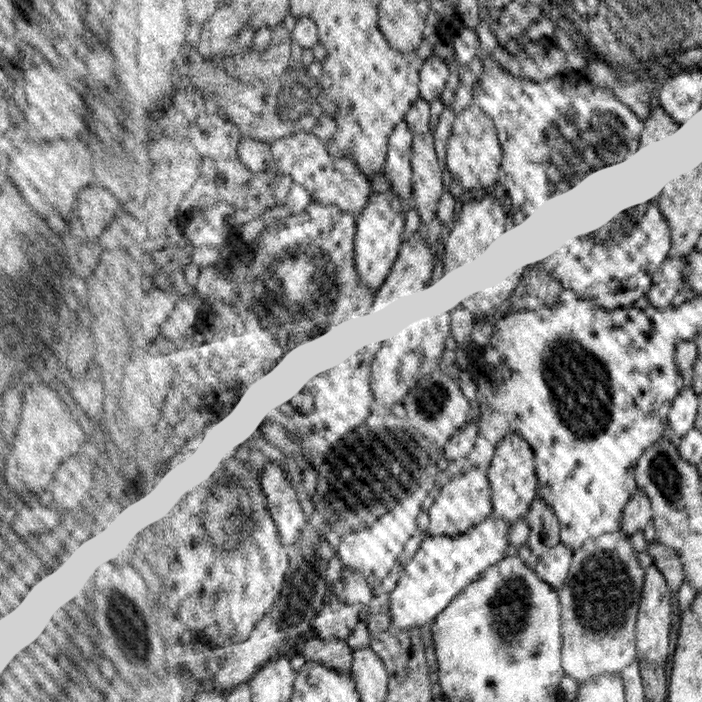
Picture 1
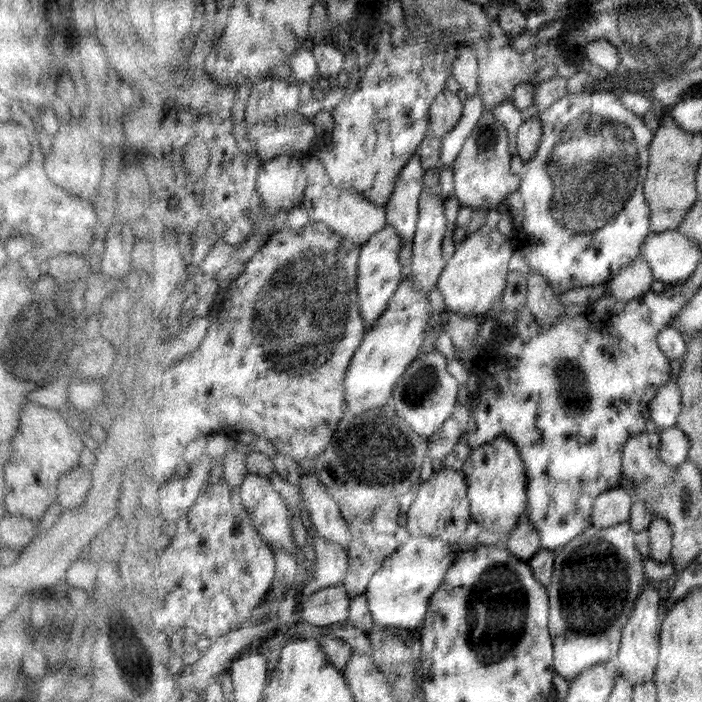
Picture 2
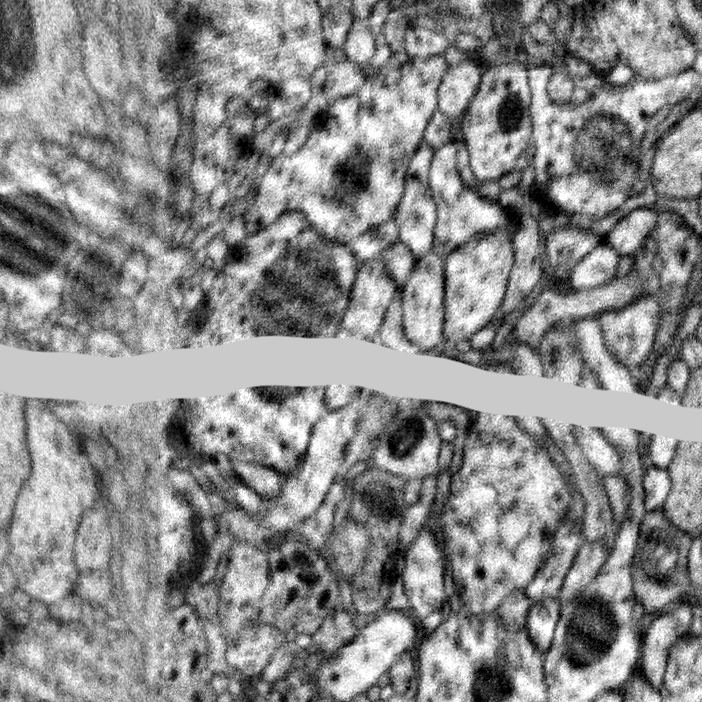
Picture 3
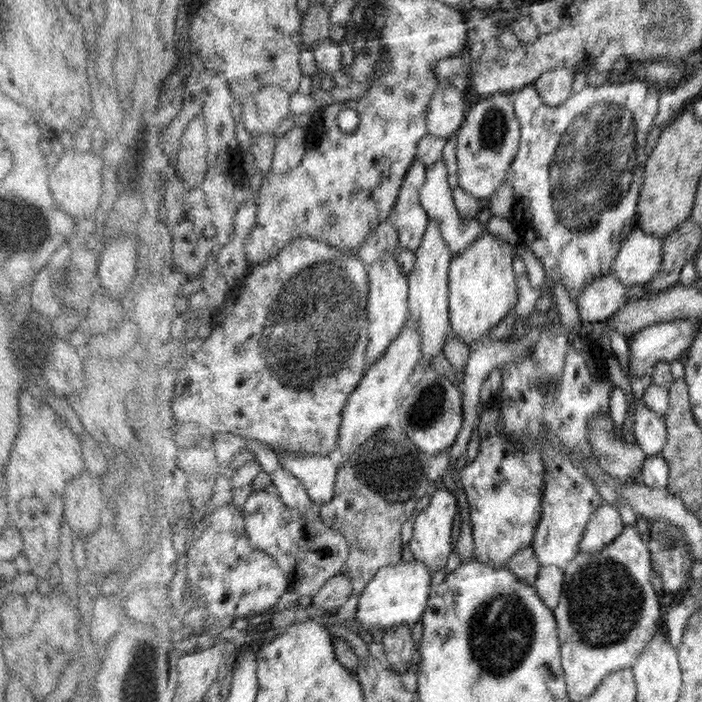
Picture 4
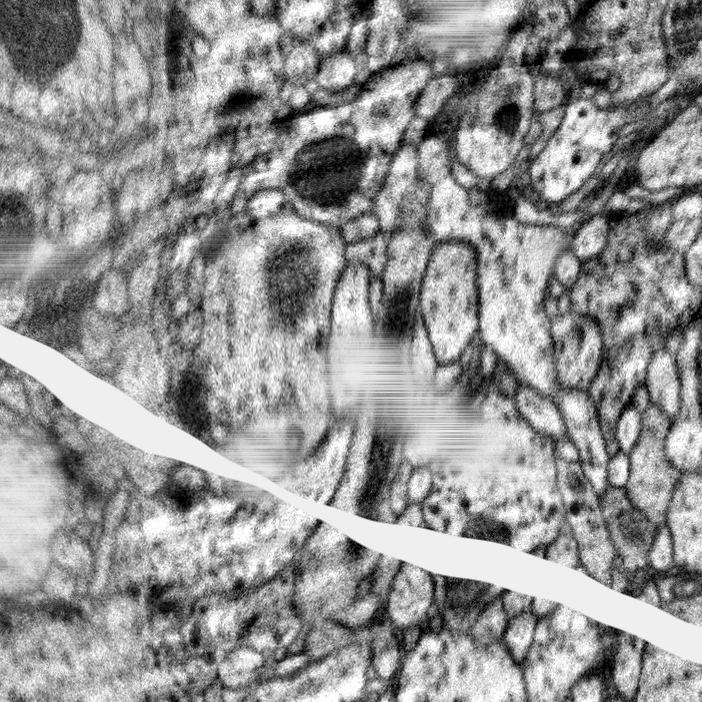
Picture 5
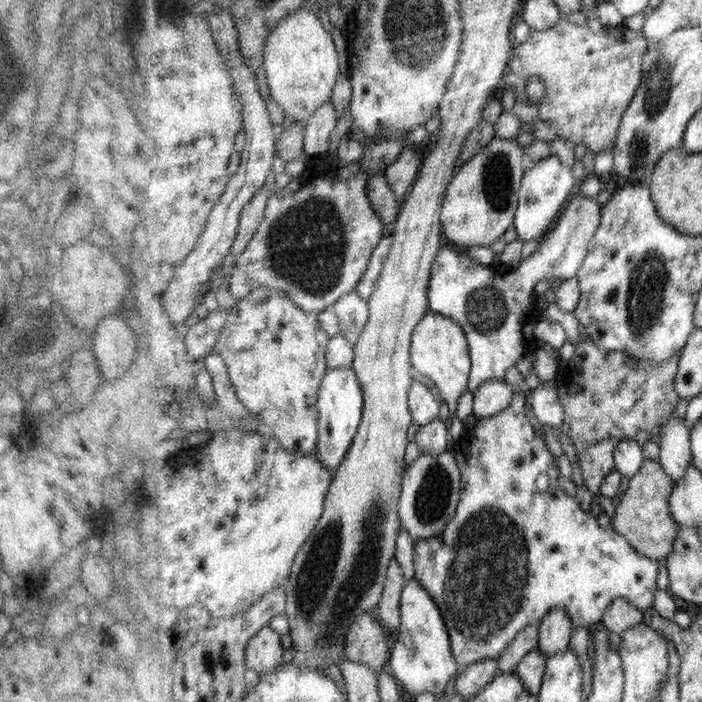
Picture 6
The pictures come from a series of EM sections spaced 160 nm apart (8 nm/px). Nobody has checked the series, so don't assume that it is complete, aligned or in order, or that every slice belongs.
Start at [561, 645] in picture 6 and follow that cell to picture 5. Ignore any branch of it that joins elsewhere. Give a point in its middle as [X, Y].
[563, 558]

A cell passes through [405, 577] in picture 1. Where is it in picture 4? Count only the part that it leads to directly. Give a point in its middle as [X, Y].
[400, 594]

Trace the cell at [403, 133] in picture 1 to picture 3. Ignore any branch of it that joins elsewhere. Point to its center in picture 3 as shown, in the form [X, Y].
[419, 215]

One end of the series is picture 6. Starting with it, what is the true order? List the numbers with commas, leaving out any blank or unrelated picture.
6, 5, 3, 4, 2, 1

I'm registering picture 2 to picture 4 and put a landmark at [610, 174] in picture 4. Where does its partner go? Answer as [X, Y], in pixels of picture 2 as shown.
[607, 180]

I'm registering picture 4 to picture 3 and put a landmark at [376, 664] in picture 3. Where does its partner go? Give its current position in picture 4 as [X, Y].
[375, 629]

